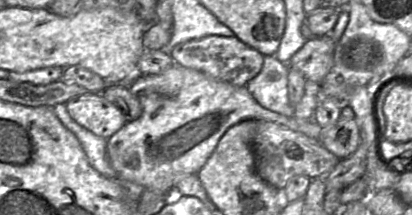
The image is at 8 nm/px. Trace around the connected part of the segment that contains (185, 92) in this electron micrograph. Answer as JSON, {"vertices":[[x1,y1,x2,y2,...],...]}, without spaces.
{"vertices":[[173,64,169,69,158,75,139,75,128,86,130,92,139,100,142,114,138,119,127,122,107,139,107,157,112,168,121,178,160,194,166,194,174,188,180,177,197,174,213,153,220,138,230,127,243,120,272,121,317,140,319,140,322,132,322,128,314,118,311,120,299,119,295,116,284,116,270,111,254,99,246,86,234,86,218,81,200,71,178,64]]}

